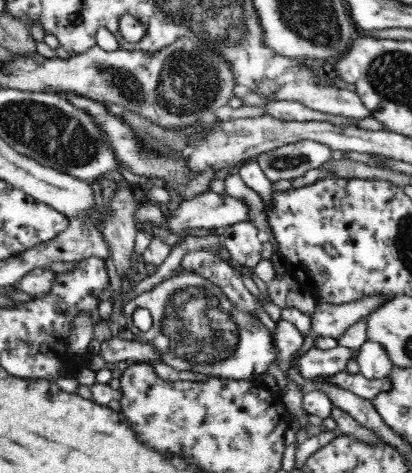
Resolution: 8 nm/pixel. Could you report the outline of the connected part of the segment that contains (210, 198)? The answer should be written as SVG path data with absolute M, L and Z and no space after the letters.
M212 191L196 196L193 200L181 203L166 222L165 228L181 232L187 228L221 230L223 226L248 219L250 204L245 197L219 195Z

